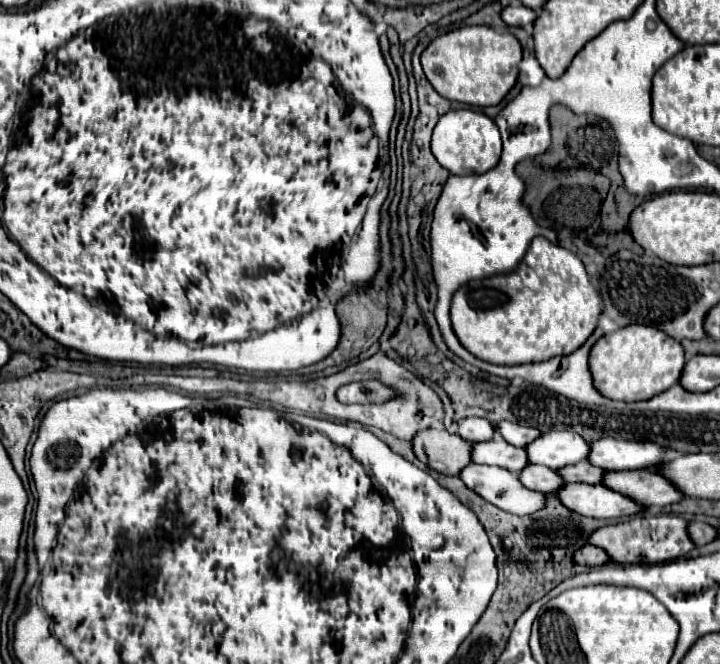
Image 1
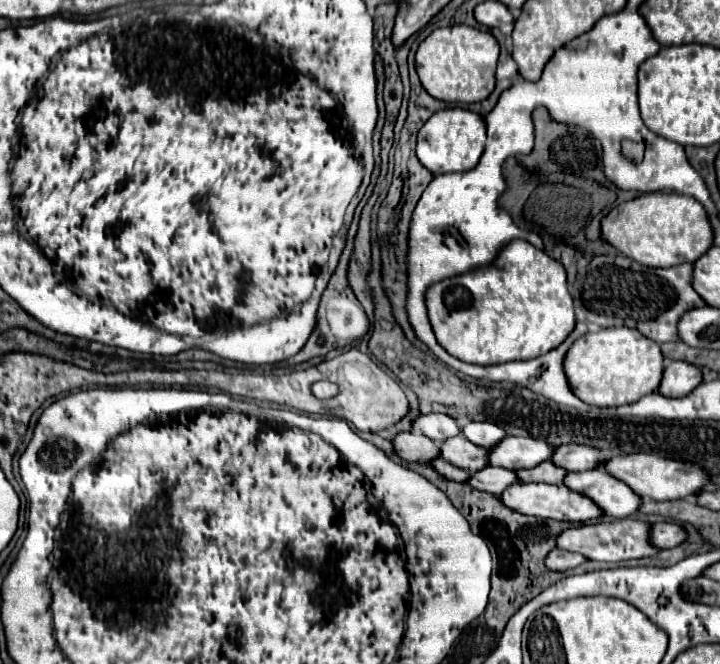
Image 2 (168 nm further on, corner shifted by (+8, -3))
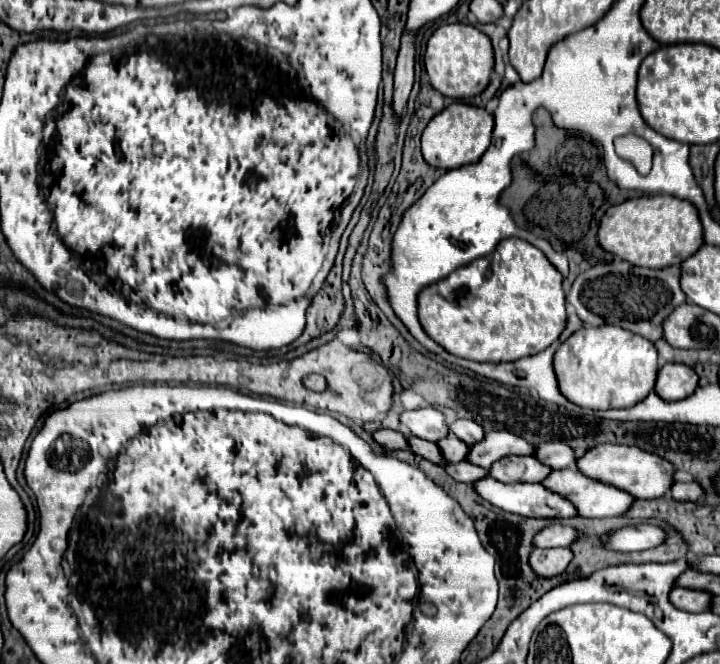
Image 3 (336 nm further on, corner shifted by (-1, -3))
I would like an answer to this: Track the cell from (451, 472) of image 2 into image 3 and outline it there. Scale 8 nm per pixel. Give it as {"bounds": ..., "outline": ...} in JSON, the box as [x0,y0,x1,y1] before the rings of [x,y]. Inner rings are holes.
{"bounds":[408,435,446,467],"outline":[[[410,435],[410,437],[408,437],[408,443],[410,443],[410,449],[412,449],[416,455],[420,455],[420,457],[424,457],[424,459],[428,459],[428,461],[436,463],[436,465],[442,465],[442,467],[446,465],[444,455],[442,455],[442,451],[440,451],[438,443],[424,441],[424,439],[414,437],[414,435]]]}

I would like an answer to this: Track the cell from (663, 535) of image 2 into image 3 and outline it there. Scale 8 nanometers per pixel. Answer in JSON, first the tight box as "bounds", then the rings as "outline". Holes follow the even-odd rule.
{"bounds":[604,523,666,551],"outline":[[[638,523],[612,531],[604,547],[614,551],[646,551],[662,545],[664,541],[666,541],[666,531],[662,527],[650,523]]]}

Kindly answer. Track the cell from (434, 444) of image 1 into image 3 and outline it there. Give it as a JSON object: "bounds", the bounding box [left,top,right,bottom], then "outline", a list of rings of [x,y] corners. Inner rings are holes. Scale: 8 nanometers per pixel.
{"bounds":[374,429,410,449],"outline":[[[380,429],[374,433],[374,439],[384,445],[386,449],[410,449],[408,437],[402,431],[392,431],[392,429]]]}

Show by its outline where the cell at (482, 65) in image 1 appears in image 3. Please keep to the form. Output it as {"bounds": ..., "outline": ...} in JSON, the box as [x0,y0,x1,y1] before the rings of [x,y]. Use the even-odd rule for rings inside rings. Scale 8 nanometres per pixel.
{"bounds":[424,23,494,99],"outline":[[[452,23],[438,27],[426,47],[424,65],[430,83],[436,91],[452,99],[468,99],[480,95],[490,85],[490,75],[494,69],[494,49],[488,35],[472,25]]]}

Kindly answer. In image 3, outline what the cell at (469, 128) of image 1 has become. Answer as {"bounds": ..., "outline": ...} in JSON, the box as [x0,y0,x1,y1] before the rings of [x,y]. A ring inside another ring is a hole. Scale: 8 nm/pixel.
{"bounds":[422,103,494,169],"outline":[[[452,103],[444,111],[440,111],[422,133],[422,155],[428,165],[440,169],[456,169],[462,165],[476,163],[492,141],[494,117],[484,107],[468,105],[468,103]]]}

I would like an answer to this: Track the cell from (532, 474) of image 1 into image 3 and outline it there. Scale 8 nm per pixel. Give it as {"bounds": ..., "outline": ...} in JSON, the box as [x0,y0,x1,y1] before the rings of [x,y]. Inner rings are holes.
{"bounds":[446,461,490,483],"outline":[[[462,461],[462,463],[456,463],[456,465],[448,463],[446,471],[448,471],[450,477],[454,477],[456,481],[462,481],[462,483],[476,483],[476,481],[480,481],[480,479],[490,475],[488,469],[482,469],[478,465],[468,463],[468,461]]]}

